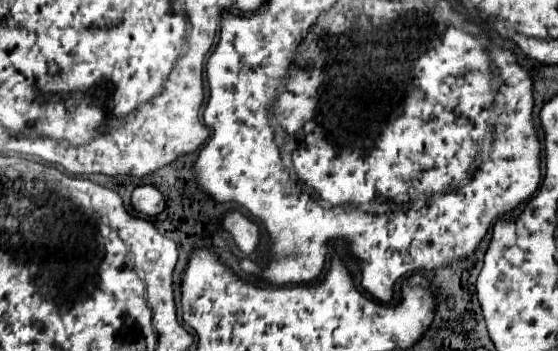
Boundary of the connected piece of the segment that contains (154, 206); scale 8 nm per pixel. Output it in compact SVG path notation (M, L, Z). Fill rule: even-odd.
M140 185L132 193L132 205L134 205L136 211L140 211L144 215L158 215L158 213L164 211L166 201L156 187Z

